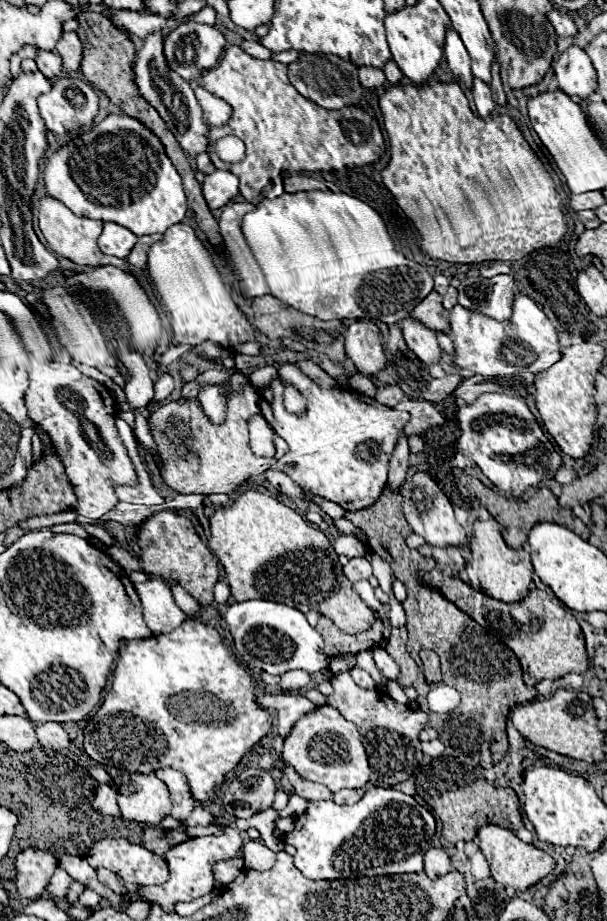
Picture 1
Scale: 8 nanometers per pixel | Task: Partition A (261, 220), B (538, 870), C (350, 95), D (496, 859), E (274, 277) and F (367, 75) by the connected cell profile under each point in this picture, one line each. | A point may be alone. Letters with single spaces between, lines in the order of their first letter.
A E
B D
C
F

